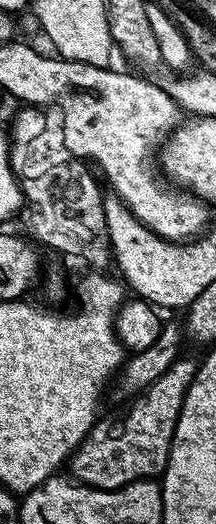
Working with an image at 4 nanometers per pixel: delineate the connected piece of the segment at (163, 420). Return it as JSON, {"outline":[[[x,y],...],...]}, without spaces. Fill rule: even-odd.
{"outline":[[[179,358],[171,366],[167,366],[167,374],[151,382],[151,386],[147,386],[130,403],[134,404],[126,410],[125,416],[118,420],[98,419],[83,438],[81,445],[68,457],[67,468],[73,471],[70,472],[72,479],[87,487],[111,491],[127,487],[137,480],[160,477],[169,461],[175,426],[179,422],[187,390],[198,367],[196,359],[193,361]]]}

